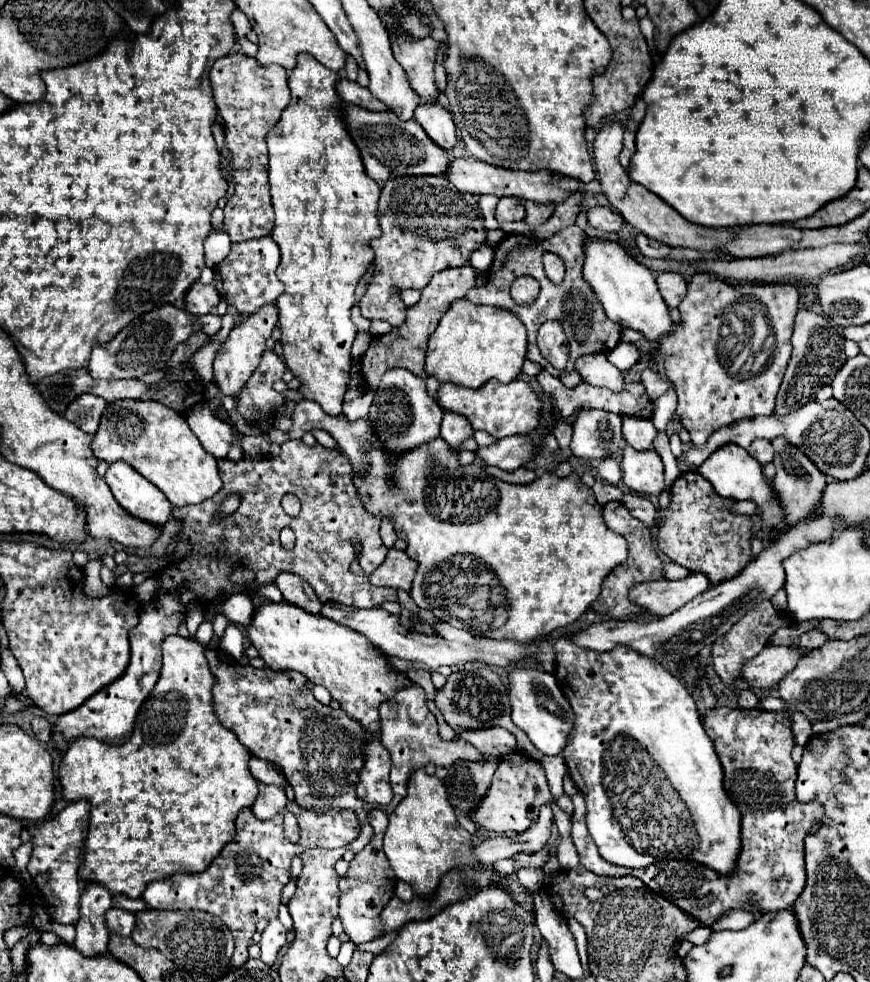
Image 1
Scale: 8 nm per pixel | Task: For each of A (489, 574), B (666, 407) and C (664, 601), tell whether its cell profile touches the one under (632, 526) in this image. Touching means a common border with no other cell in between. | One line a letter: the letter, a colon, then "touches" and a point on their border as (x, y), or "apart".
A: touches (617, 564)
B: apart
C: touches (639, 584)

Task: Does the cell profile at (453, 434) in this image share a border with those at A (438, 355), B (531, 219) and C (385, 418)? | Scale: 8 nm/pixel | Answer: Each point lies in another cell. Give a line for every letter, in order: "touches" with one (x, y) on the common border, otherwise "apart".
A: apart
B: apart
C: touches (440, 424)

